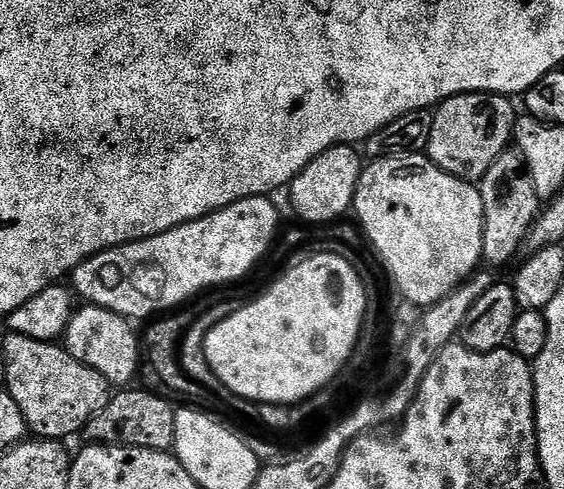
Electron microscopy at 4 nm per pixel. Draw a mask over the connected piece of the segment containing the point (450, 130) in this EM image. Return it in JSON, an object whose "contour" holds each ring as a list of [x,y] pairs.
{"contour":[[[488,91],[444,99],[433,111],[431,141],[427,148],[433,164],[456,179],[479,181],[483,178],[487,169],[491,169],[493,162],[510,146],[518,117],[513,103],[510,96],[491,95]]]}

